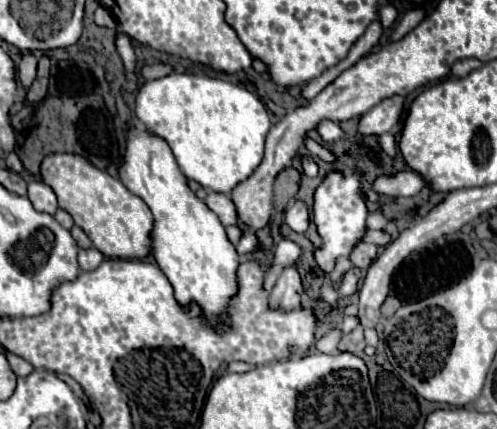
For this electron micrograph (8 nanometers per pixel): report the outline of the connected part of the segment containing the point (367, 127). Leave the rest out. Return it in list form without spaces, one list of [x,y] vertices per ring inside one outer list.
[[[401,96],[387,98],[377,106],[373,106],[367,114],[363,114],[357,130],[361,136],[381,136],[399,124],[401,112],[403,112],[403,98]]]

